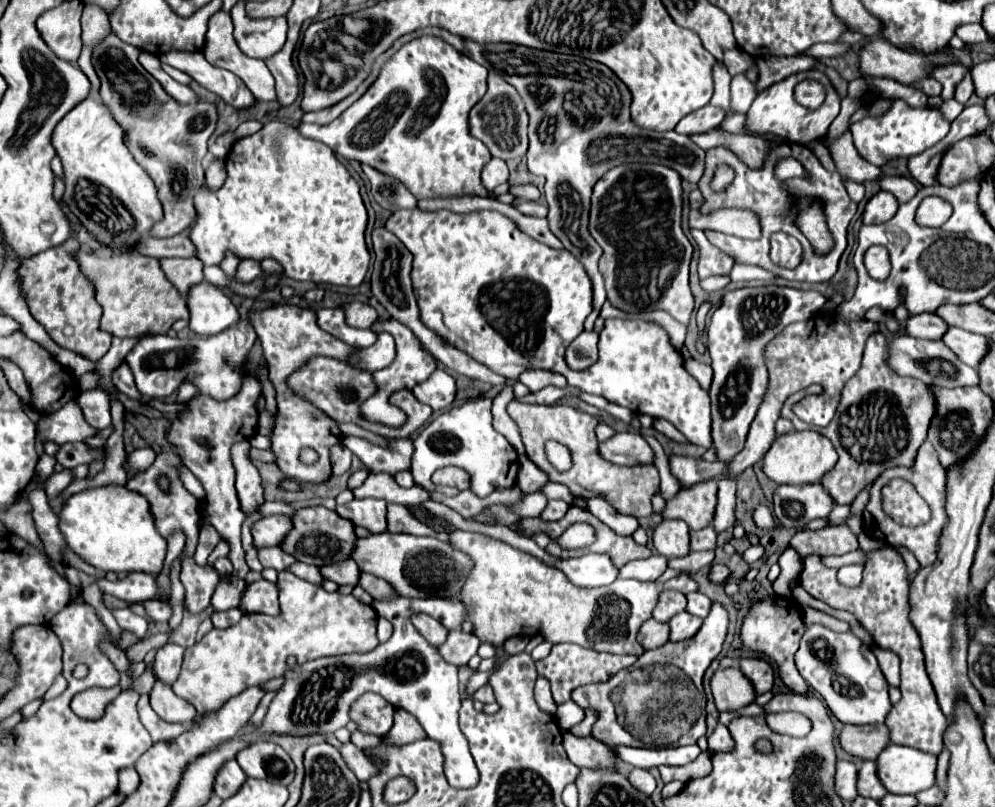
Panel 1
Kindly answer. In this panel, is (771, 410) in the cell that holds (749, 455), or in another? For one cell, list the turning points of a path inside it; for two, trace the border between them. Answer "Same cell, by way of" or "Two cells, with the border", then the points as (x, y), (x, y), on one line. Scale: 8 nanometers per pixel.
Same cell, by way of (761, 439)

